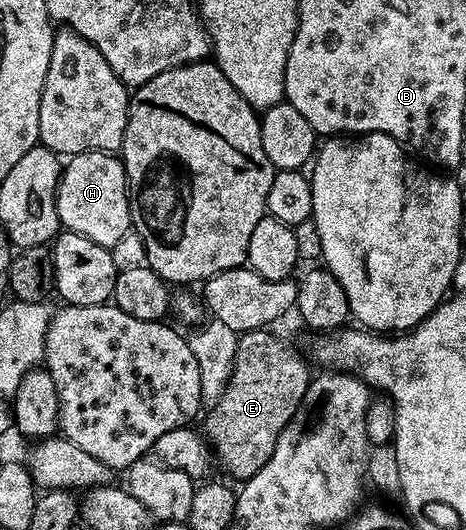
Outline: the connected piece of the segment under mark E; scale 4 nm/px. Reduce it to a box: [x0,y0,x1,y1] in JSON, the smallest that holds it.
[202,329,310,481]

